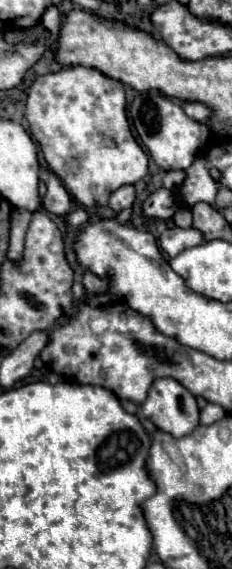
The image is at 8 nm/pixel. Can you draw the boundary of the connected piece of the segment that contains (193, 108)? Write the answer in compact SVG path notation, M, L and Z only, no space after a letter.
M186 101L186 103L184 103L184 111L186 111L186 115L188 115L190 119L194 119L194 121L198 121L198 123L208 123L210 117L212 117L212 109L206 107L204 103L198 103L198 101L194 101L194 103Z

